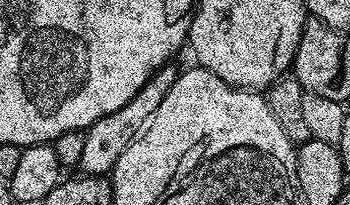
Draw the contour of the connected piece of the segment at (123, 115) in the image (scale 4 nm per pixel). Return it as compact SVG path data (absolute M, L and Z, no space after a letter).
M173 65L160 67L145 82L143 89L139 89L139 93L135 93L135 97L127 101L127 105L115 109L115 113L107 113L107 117L99 117L99 121L95 121L87 128L83 141L83 157L79 164L84 174L108 176L112 172L119 157L123 157L125 150L136 141L138 135L153 120L155 109L159 109L159 104L167 98L167 93L171 93L171 85L175 85L178 74L178 68L173 68Z

